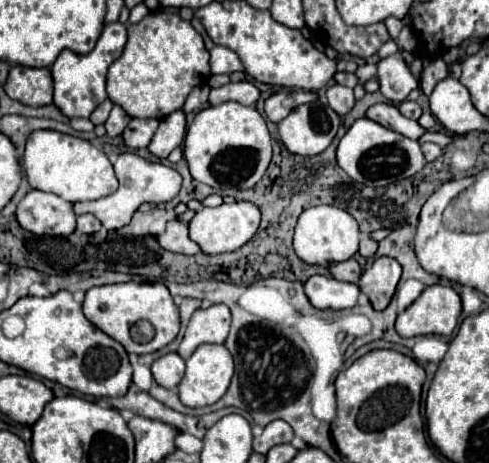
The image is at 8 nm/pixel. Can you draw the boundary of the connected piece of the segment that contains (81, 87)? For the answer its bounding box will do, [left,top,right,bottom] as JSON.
[51,21,127,119]

